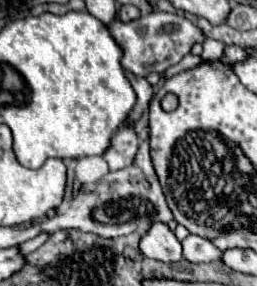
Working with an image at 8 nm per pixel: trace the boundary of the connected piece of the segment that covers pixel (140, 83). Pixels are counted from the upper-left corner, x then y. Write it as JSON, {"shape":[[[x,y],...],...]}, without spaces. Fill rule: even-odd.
{"shape":[[[126,72],[126,78],[130,80],[130,84],[132,84],[136,96],[138,96],[138,100],[136,100],[136,104],[134,104],[134,108],[132,108],[130,116],[128,116],[128,120],[124,122],[124,126],[130,126],[130,124],[134,124],[134,122],[146,112],[148,102],[150,102],[150,98],[152,98],[152,86],[148,84],[146,78],[140,78],[140,76],[130,74],[130,72]]]}

